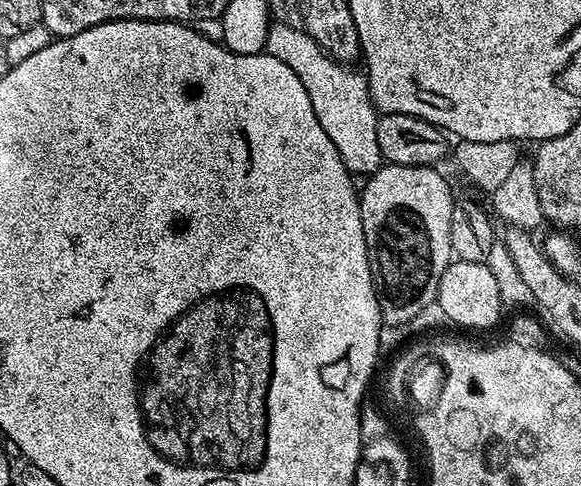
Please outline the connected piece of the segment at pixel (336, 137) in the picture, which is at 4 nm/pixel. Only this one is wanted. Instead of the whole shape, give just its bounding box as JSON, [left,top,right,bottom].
[266,21,384,177]

